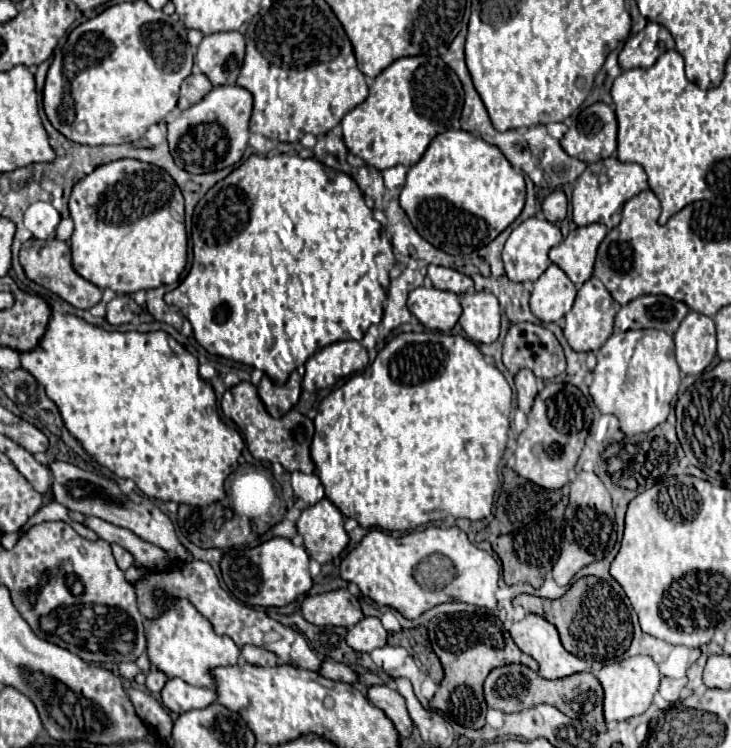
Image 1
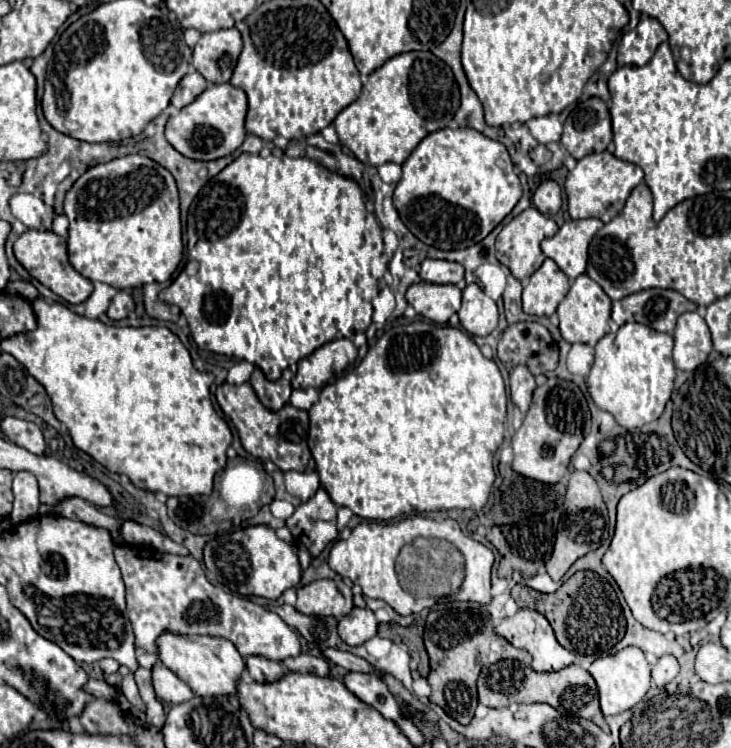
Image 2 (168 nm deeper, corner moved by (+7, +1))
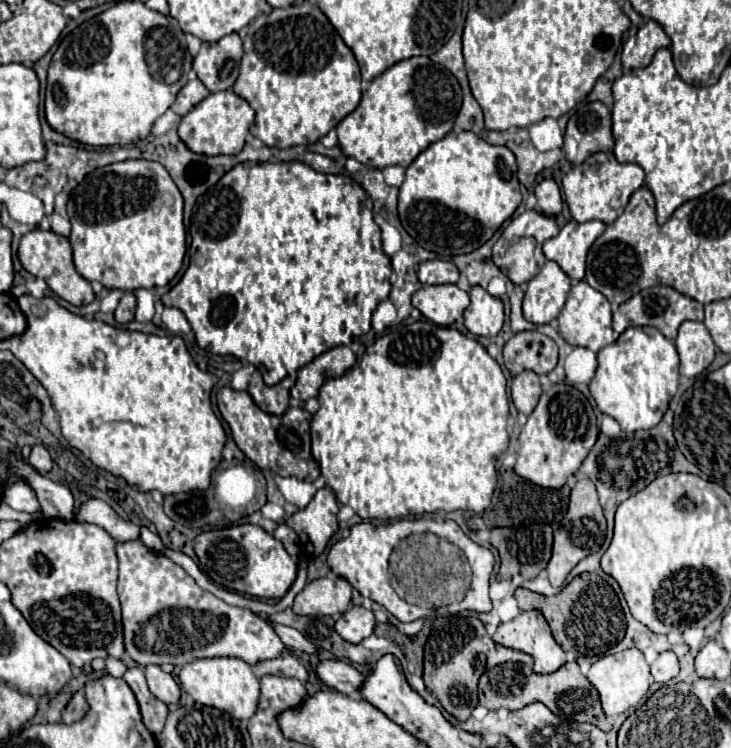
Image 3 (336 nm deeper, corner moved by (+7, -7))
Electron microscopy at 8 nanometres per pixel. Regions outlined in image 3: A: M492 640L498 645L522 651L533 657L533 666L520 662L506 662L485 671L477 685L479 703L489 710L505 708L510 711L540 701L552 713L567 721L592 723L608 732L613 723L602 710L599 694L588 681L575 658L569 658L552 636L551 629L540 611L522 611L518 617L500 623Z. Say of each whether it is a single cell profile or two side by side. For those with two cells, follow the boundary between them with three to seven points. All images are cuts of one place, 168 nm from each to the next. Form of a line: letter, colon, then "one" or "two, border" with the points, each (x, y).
A: two, border (568, 657), (556, 670), (551, 672), (536, 672), (532, 667)

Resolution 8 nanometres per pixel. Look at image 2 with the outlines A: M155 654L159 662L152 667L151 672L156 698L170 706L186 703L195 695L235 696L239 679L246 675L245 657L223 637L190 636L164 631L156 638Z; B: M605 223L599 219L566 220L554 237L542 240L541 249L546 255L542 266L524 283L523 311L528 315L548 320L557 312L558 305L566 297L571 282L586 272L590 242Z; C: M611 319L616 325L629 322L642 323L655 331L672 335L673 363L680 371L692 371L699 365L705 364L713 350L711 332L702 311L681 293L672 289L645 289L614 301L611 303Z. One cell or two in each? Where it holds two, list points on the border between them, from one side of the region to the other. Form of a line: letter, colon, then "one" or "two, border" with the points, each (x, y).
A: two, border (158, 662), (163, 663), (176, 673), (195, 694)
B: two, border (547, 258), (560, 269), (571, 281)
C: two, border (697, 309), (685, 311), (676, 320), (672, 334)

